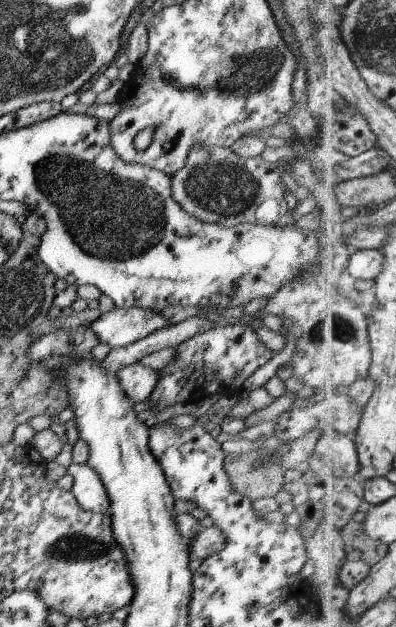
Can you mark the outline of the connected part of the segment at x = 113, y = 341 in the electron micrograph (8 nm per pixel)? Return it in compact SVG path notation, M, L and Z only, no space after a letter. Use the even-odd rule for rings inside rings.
M139 307L115 308L101 314L90 324L90 330L96 334L100 343L111 348L128 346L148 334L164 328L166 322L162 314L153 309Z

